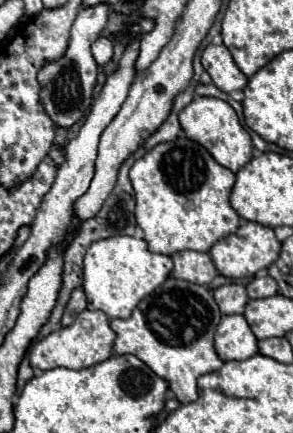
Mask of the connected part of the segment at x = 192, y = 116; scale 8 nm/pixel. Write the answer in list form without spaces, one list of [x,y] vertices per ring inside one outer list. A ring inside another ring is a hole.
[[[196,96],[178,114],[178,120],[180,120],[180,126],[182,126],[184,134],[186,134],[186,138],[202,144],[220,166],[224,166],[224,168],[228,168],[232,172],[238,172],[252,158],[250,134],[240,126],[238,116],[236,116],[234,108],[228,102],[218,100],[218,98]]]

